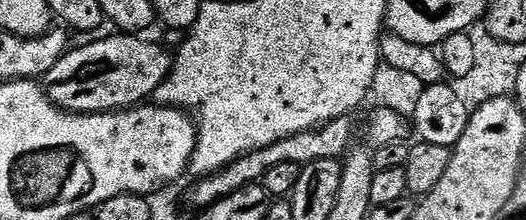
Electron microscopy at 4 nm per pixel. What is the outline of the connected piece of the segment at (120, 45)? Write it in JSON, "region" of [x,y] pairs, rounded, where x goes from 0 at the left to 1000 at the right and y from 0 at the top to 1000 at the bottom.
{"region":[[[224,159],[198,168],[192,186],[175,186],[169,205],[131,218],[103,305],[80,355],[80,382],[95,455],[125,514],[217,514],[249,495],[279,464],[297,427],[300,395],[319,355],[327,318],[329,245],[317,241],[304,205],[289,186],[264,186],[259,159]]]}

